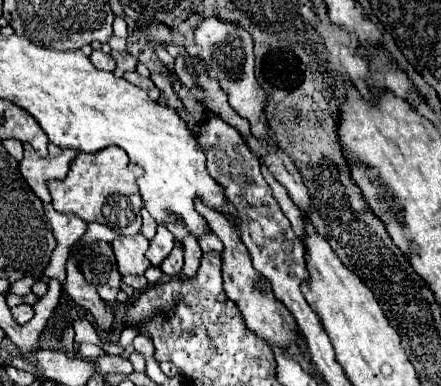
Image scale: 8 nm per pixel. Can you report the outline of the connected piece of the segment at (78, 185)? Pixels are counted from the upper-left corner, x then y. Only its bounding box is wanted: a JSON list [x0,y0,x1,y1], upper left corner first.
[49,146,141,236]

